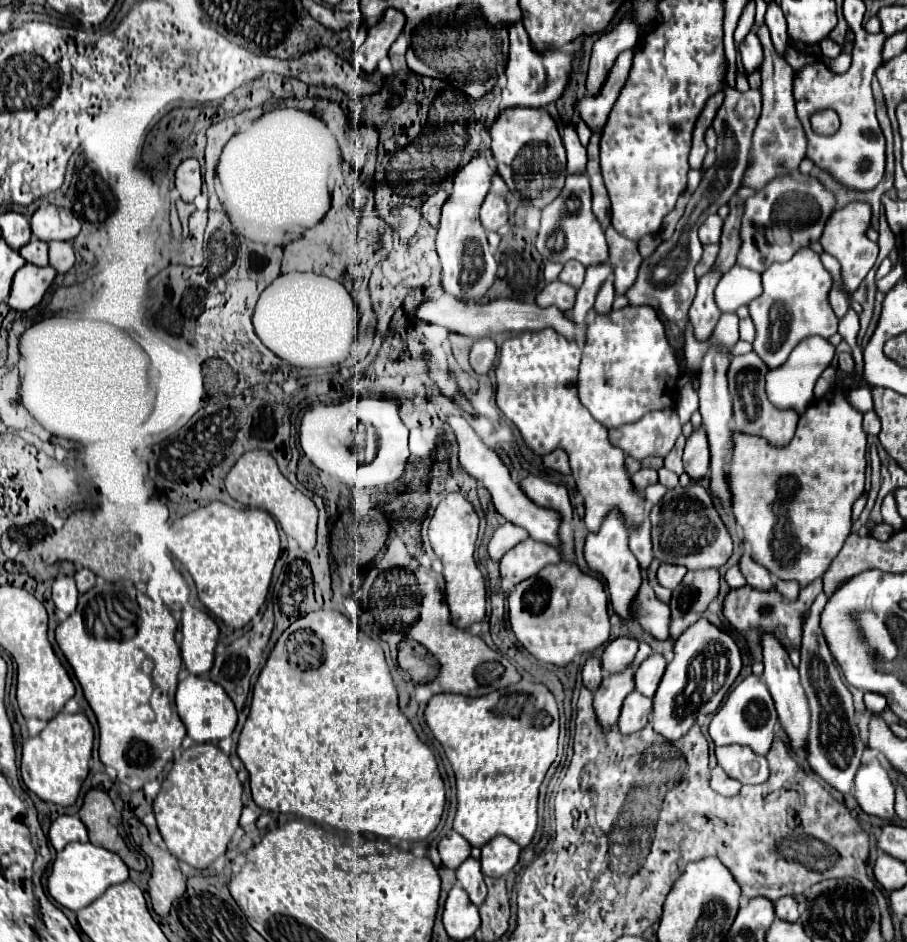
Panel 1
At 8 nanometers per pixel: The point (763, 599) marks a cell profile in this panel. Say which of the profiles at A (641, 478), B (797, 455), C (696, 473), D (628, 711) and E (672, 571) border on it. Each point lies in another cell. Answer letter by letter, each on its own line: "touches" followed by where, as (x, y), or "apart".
A: apart
B: touches (811, 581)
C: apart
D: apart
E: apart

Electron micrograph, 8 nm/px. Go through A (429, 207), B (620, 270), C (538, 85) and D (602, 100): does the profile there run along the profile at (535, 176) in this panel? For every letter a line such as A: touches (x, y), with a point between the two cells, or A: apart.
A: apart
B: apart
C: touches (524, 107)
D: apart

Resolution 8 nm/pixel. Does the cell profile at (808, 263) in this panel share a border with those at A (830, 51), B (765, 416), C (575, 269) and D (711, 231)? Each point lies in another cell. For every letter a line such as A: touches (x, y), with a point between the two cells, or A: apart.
A: apart
B: touches (760, 358)
C: apart
D: apart

